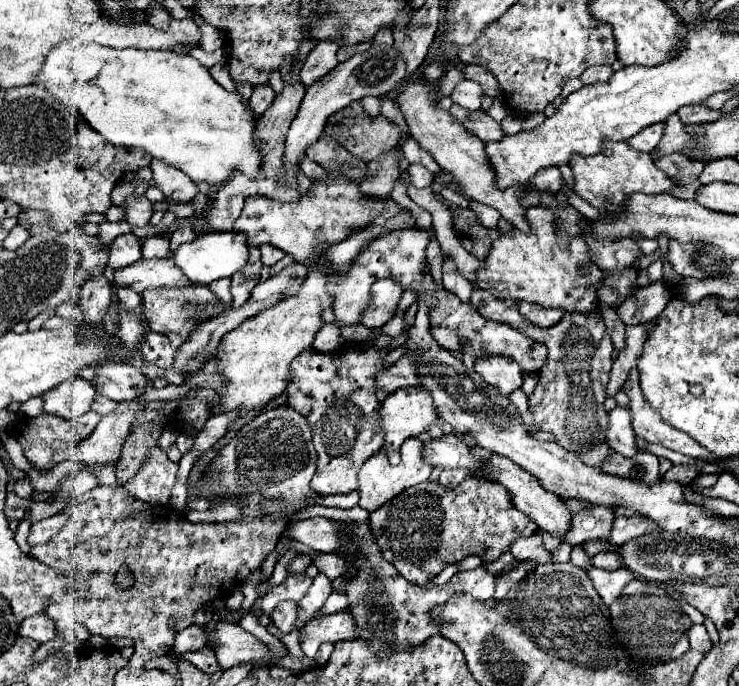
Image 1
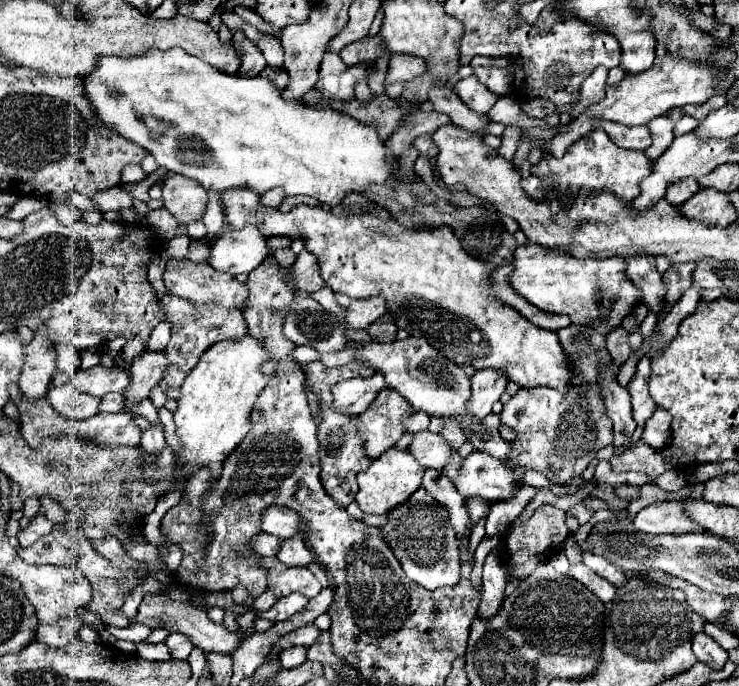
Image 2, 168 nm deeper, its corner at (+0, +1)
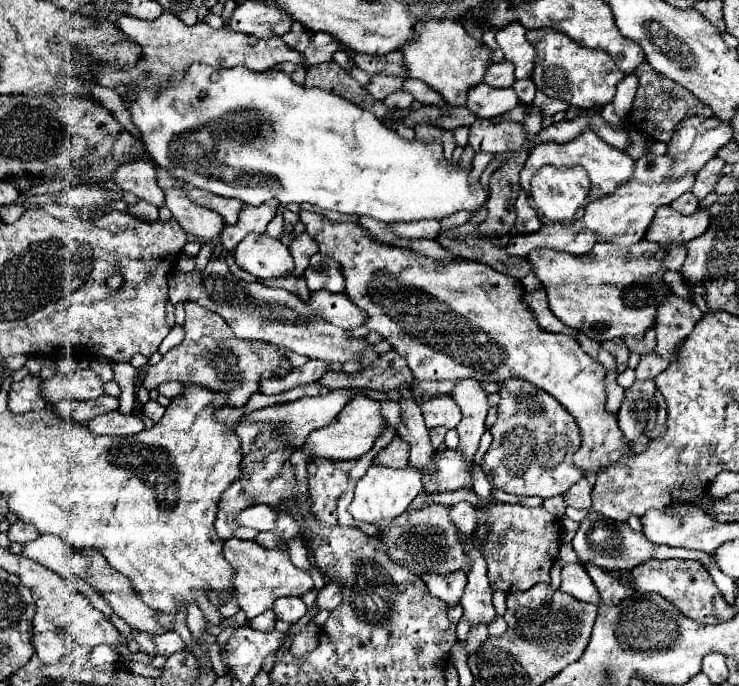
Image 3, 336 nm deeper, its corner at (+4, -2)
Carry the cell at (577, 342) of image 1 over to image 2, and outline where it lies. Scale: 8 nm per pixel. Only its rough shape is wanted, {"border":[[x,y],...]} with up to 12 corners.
{"border":[[570,324],[556,334],[570,390],[514,394],[500,414],[526,468],[564,484],[612,444],[598,386],[604,336]]}

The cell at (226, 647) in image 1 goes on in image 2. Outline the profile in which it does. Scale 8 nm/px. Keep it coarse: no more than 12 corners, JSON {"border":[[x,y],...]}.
{"border":[[146,596],[136,622],[186,634],[204,652],[232,654],[240,636],[202,608]]}

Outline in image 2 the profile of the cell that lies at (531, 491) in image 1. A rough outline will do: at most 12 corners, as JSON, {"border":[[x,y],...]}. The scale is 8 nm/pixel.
{"border":[[476,450],[454,486],[462,496],[506,502],[520,490],[506,462]]}

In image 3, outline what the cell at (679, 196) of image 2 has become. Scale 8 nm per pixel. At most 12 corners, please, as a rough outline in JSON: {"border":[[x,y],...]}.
{"border":[[684,193],[670,203],[678,213],[692,215],[698,211],[694,193]]}

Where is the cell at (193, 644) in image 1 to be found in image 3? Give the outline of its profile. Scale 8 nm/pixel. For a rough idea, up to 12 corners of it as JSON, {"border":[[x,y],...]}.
{"border":[[178,633],[152,637],[156,655],[170,657],[184,649]]}

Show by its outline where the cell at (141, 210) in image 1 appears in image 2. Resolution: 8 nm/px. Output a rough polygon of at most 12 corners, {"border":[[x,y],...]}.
{"border":[[122,186],[100,192],[92,202],[102,212],[132,208],[132,194]]}

